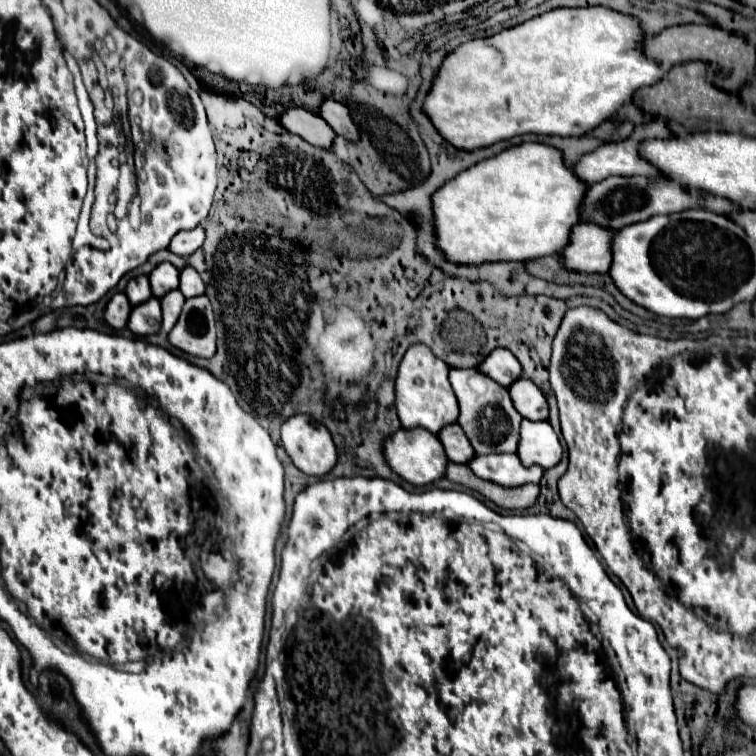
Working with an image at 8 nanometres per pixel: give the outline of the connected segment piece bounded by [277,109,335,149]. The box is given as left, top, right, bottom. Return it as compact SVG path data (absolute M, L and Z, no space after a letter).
M287 109L277 121L289 133L299 135L301 139L321 149L329 149L335 139L335 133L329 129L329 125L325 125L317 113L311 113L307 109Z

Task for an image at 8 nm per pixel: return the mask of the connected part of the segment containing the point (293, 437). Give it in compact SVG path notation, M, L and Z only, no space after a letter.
M293 415L281 425L281 443L293 465L305 475L323 477L337 463L337 449L327 427L313 425L309 415Z

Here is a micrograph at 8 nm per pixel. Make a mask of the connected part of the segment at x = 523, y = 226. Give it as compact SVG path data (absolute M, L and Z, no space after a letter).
M523 143L519 147L511 147L507 151L501 151L499 155L479 161L477 165L471 165L467 171L449 179L441 189L437 189L431 195L433 217L435 217L433 225L435 225L435 237L437 237L435 247L443 253L443 257L447 261L453 261L455 265L483 265L483 263L497 263L497 261L531 261L537 257L559 253L569 241L569 229L577 223L577 201L581 201L581 193L585 193L585 189L587 189L587 185L583 181L579 181L573 175L573 171L563 165L563 155L559 149L555 149L551 145L543 145L543 143Z

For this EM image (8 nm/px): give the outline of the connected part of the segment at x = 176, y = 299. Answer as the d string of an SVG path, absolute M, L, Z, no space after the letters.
M179 289L169 291L169 295L165 295L161 299L161 309L163 309L163 323L161 323L161 327L163 327L165 333L169 333L173 329L173 325L177 323L183 303L185 303L185 297L181 295Z

